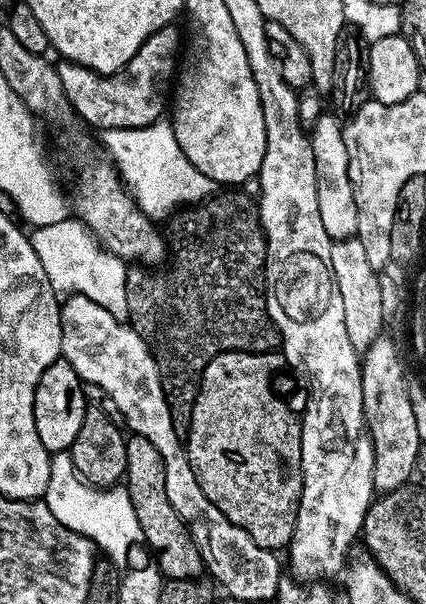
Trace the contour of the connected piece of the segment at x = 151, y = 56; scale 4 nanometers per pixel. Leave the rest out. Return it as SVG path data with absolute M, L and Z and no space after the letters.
M170 23L162 30L150 34L150 38L146 38L146 42L142 42L138 54L134 54L134 58L130 58L130 62L126 62L124 68L119 68L111 76L102 76L99 72L90 70L86 66L75 64L73 60L61 59L56 64L58 78L62 78L62 90L77 117L85 125L93 124L94 127L100 128L99 130L141 128L142 126L150 126L161 119L170 104L170 93L174 88L174 77L178 72L178 57L182 52L182 32L181 29L179 32L176 27L175 23Z

